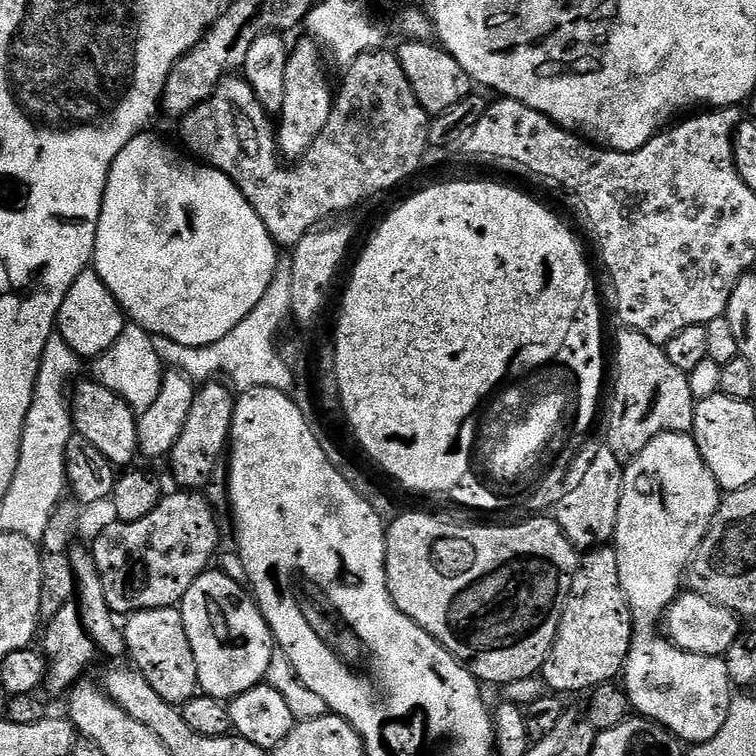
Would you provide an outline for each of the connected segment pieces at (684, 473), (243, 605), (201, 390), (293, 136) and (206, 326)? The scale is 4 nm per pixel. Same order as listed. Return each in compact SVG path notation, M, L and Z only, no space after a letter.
M667 432L654 438L634 459L627 461L614 537L618 578L622 578L622 590L632 611L632 645L624 663L622 687L639 715L662 725L692 746L705 744L722 730L722 722L726 722L726 714L734 699L734 685L728 677L728 665L721 657L684 652L662 635L660 627L664 613L681 595L688 565L704 541L716 511L720 509L721 499L722 490L710 474L691 435Z
M209 570L195 580L190 590L186 590L178 607L182 622L186 622L186 638L190 638L190 650L194 650L194 662L198 662L198 682L203 695L228 702L256 684L265 683L274 655L272 631L245 585L234 582L219 570Z
M208 382L197 387L194 406L190 406L186 426L182 426L182 434L178 434L178 442L174 442L170 461L172 460L172 476L176 479L175 487L177 489L205 489L215 468L221 465L220 455L223 452L225 455L226 449L229 447L236 400L233 389L227 383L224 383L225 385L220 383L224 382Z
M307 39L291 49L291 56L286 62L285 101L278 115L280 132L278 128L275 133L279 155L288 162L299 160L306 150L310 150L310 146L314 146L314 138L322 134L334 103L334 84L332 88L328 72L324 69L325 53L315 39Z
M145 130L130 142L126 142L126 146L122 146L122 154L118 154L118 158L114 158L106 182L98 222L94 270L102 278L102 282L110 290L110 294L114 294L114 298L120 303L120 309L131 323L144 328L153 336L170 338L182 346L198 346L199 348L210 346L214 342L218 342L218 338L226 338L226 334L230 334L230 330L234 330L234 326L238 326L238 322L242 322L242 318L246 318L246 314L250 314L250 310L254 310L254 306L258 306L258 302L262 302L262 294L266 294L276 273L278 245L266 230L262 218L258 218L254 206L250 206L250 202L246 202L246 198L235 180L222 174L222 170L212 167L211 164L197 162L187 155L179 156L170 145L163 144L158 137L151 136L150 133L151 131Z

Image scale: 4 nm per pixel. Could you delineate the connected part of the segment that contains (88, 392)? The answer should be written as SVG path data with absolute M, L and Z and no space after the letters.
M95 378L81 379L70 392L72 409L72 427L75 435L86 438L113 466L128 464L137 459L140 451L138 430L136 429L137 413L122 398L118 398L106 386L102 386Z

